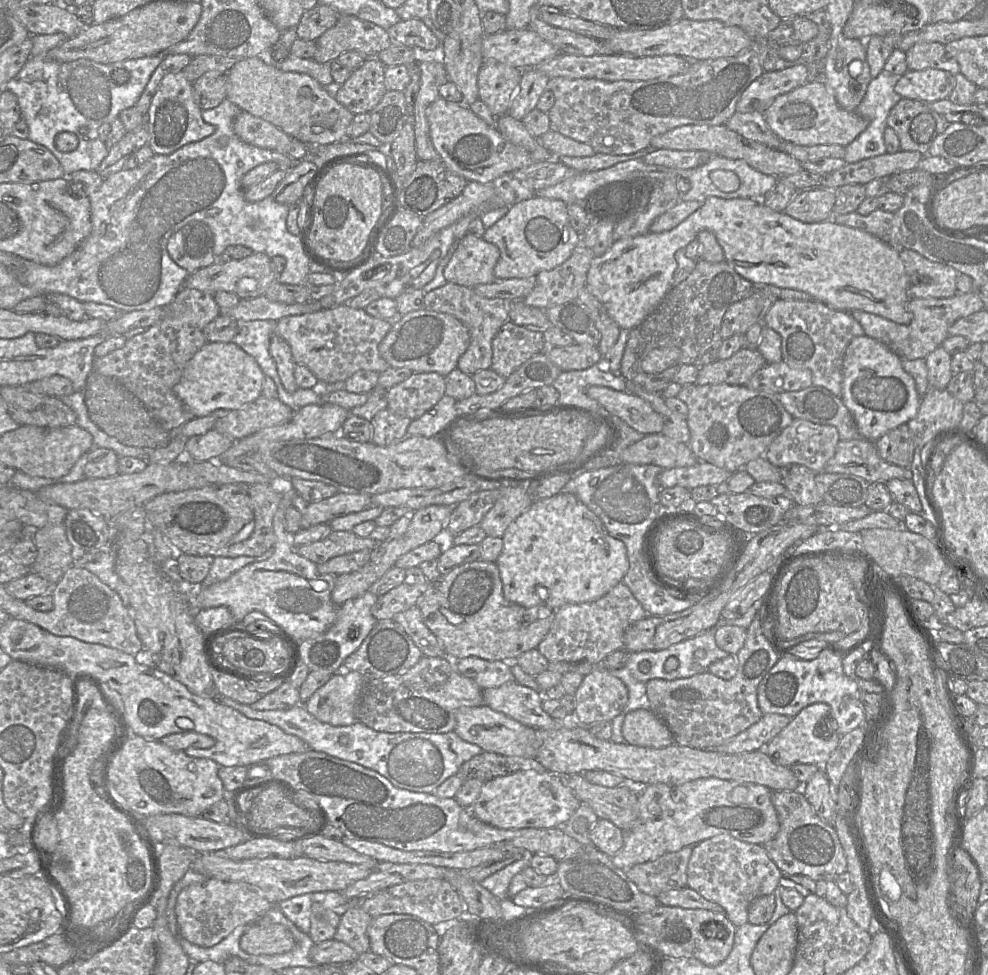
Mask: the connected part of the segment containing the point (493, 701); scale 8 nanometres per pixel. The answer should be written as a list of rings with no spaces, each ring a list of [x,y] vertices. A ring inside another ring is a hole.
[[[516,681],[505,683],[496,688],[483,690],[484,705],[494,711],[534,729],[555,730],[563,726],[581,725],[573,716],[567,720],[556,720],[542,709],[542,692],[523,686]]]

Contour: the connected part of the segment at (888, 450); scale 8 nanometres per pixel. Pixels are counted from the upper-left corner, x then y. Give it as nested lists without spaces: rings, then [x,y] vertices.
[[[908,424],[887,431],[874,442],[885,461],[901,467],[910,467],[914,453],[914,443]]]

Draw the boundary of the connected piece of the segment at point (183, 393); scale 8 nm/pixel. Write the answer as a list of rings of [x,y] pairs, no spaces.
[[[207,342],[187,363],[180,381],[174,386],[175,394],[195,418],[211,415],[217,409],[237,410],[262,395],[265,374],[255,359],[233,342]]]

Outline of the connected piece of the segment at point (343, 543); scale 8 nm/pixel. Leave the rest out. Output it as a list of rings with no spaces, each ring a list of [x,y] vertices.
[[[332,531],[326,538],[295,547],[295,551],[304,558],[319,564],[344,554],[370,549],[377,542],[370,537],[359,537],[352,531]]]

